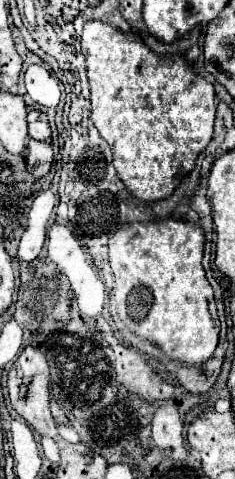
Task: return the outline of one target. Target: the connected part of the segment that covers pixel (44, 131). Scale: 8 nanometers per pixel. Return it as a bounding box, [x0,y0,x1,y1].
[28,111,50,141]

